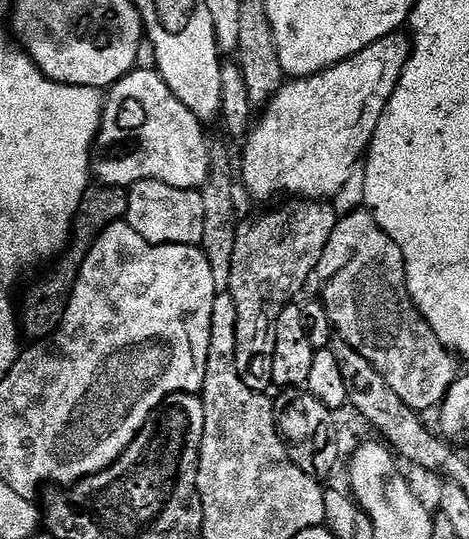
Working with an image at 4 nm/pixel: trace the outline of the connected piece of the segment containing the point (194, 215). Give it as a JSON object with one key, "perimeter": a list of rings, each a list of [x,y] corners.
{"perimeter":[[[154,179],[136,181],[128,189],[128,216],[130,227],[152,245],[195,245],[200,247],[205,234],[205,204],[200,189],[170,187]]]}

